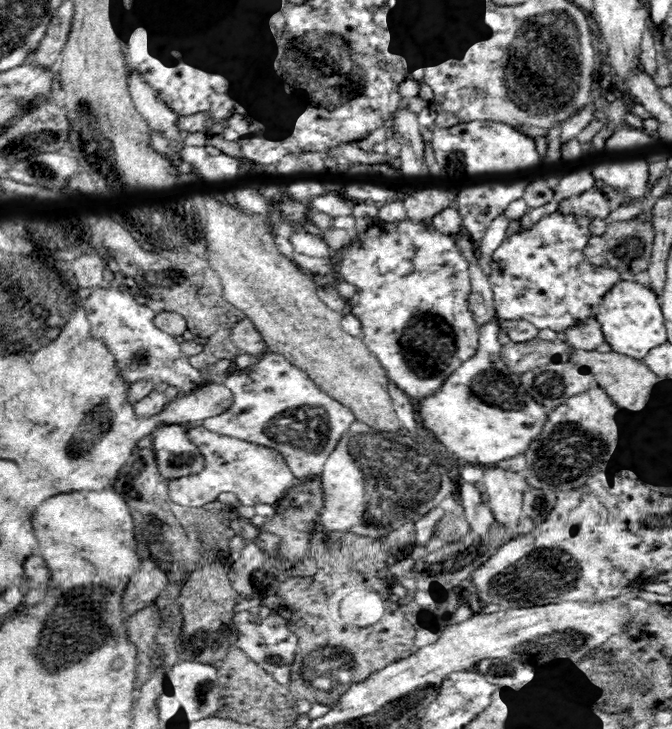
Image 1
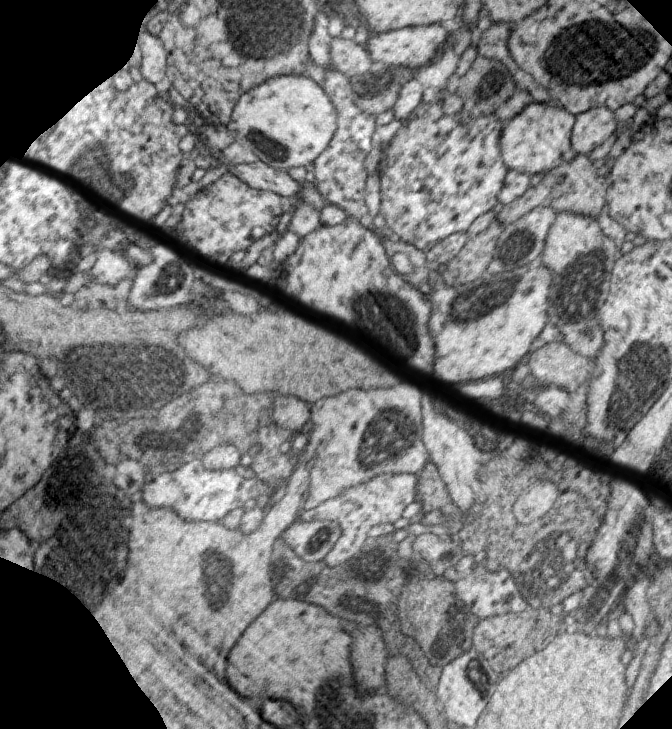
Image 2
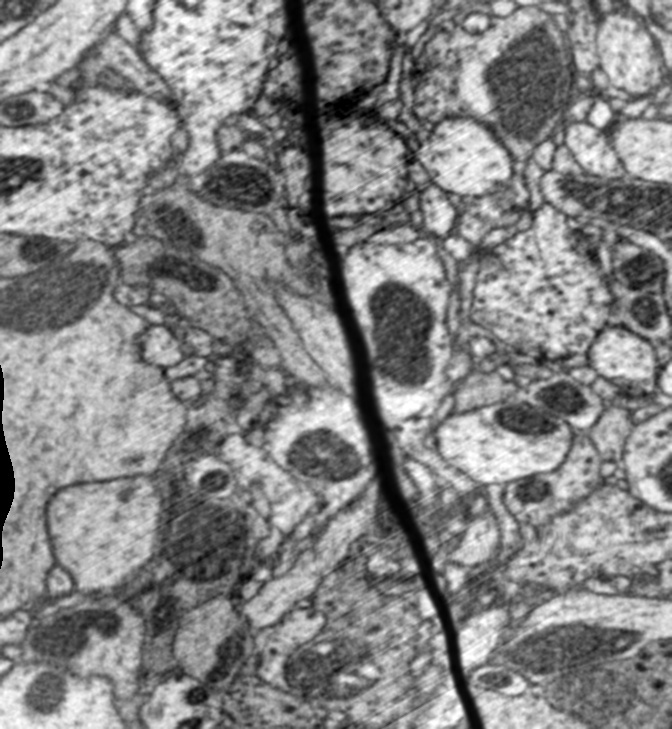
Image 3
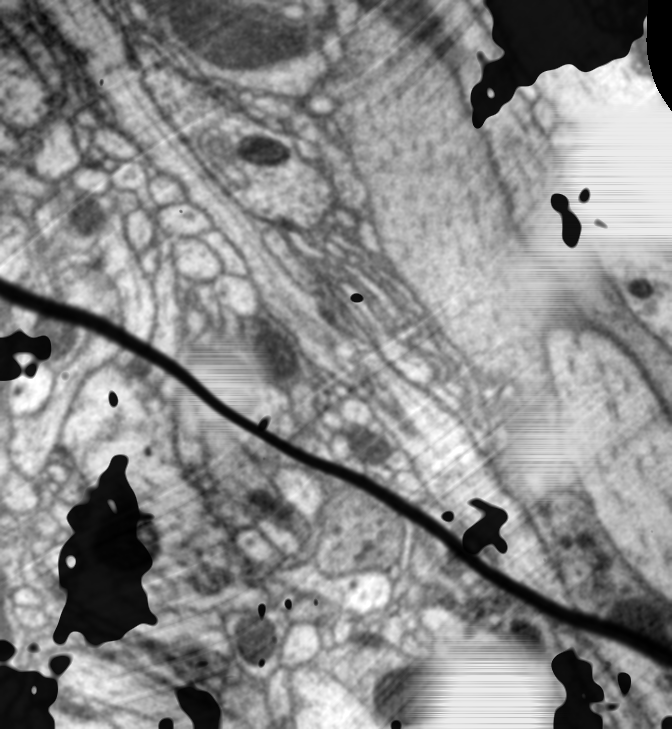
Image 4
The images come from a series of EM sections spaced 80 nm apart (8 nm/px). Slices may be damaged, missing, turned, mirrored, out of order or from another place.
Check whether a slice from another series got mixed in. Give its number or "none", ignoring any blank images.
4

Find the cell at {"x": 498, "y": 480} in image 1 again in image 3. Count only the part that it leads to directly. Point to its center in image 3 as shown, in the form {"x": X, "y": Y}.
{"x": 481, "y": 545}

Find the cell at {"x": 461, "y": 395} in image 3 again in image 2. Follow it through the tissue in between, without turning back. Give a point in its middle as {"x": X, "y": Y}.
{"x": 472, "y": 261}

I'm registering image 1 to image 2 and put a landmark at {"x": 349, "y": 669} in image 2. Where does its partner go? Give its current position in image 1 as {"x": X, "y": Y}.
{"x": 113, "y": 593}

